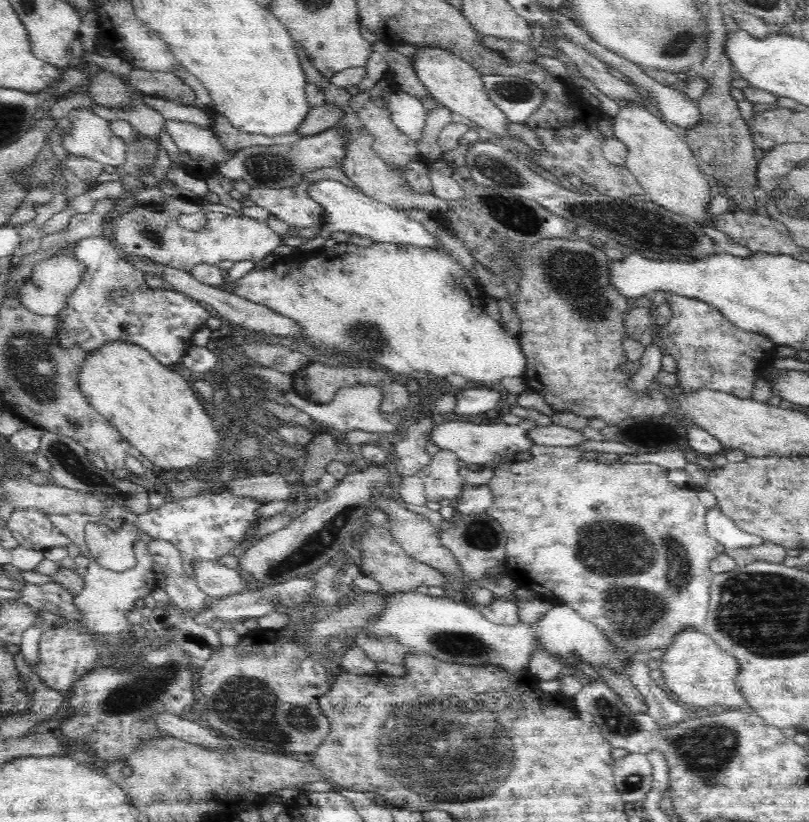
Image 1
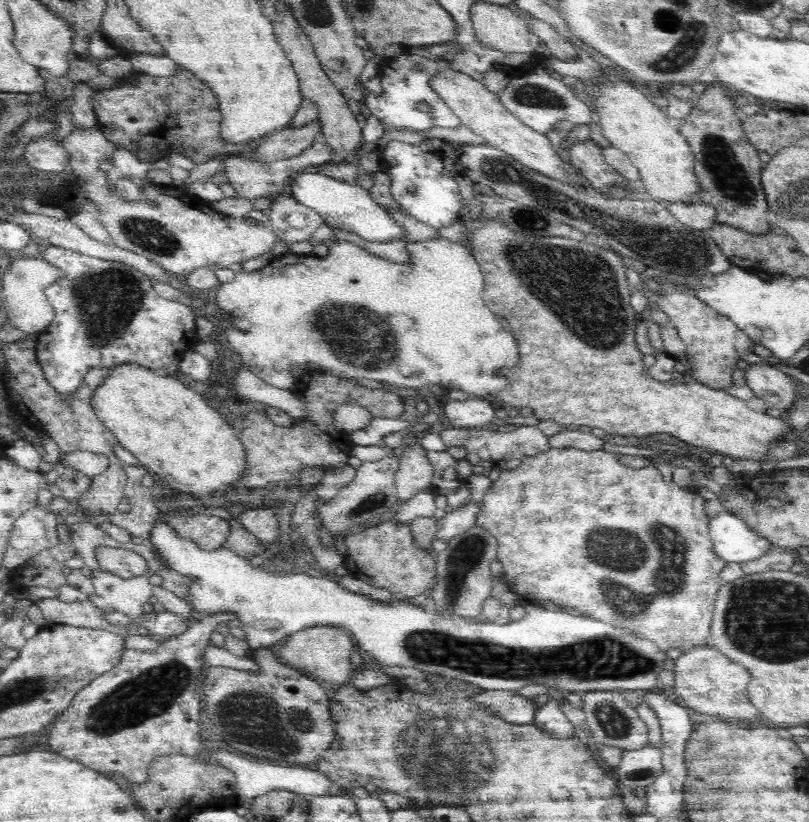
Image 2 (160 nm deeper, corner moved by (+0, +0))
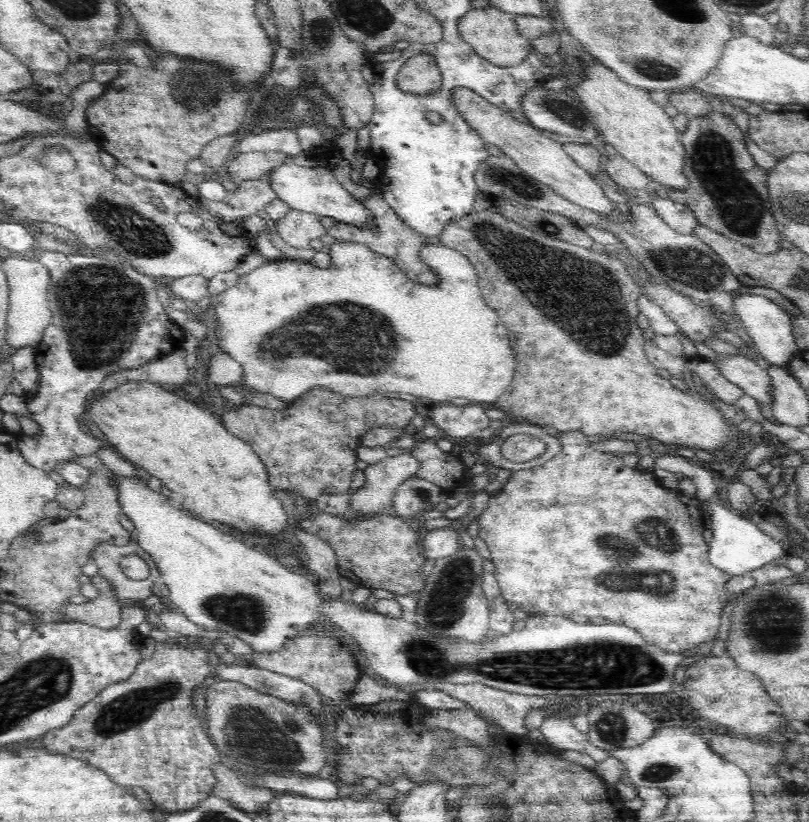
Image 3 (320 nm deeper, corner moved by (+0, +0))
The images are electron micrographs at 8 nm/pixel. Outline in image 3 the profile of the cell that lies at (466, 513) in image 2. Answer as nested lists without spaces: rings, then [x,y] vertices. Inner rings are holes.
[[[453,526],[432,528],[424,532],[424,538],[420,542],[422,554],[430,560],[440,560],[440,558],[454,554],[461,544],[458,533]]]

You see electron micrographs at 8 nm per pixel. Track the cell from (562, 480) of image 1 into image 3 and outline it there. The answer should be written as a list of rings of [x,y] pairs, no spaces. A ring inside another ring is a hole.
[[[568,430],[559,434],[558,441],[562,448],[550,462],[530,470],[520,470],[512,474],[510,480],[505,484],[497,495],[491,496],[485,509],[479,516],[479,532],[481,536],[494,536],[494,538],[482,538],[492,554],[492,562],[496,566],[494,576],[498,580],[498,586],[501,590],[505,602],[517,605],[520,615],[525,619],[530,616],[554,615],[570,616],[570,614],[582,614],[582,616],[602,616],[606,620],[624,624],[630,628],[636,628],[642,633],[642,636],[653,645],[658,645],[663,651],[683,653],[695,653],[704,651],[711,647],[716,639],[716,634],[720,630],[722,610],[726,600],[731,596],[726,590],[726,582],[730,580],[730,574],[712,566],[709,561],[709,545],[706,545],[702,534],[703,525],[703,507],[702,502],[697,497],[690,497],[680,493],[678,490],[667,489],[659,484],[653,473],[644,473],[637,468],[632,469],[624,466],[621,456],[612,453],[597,451],[592,448],[587,435],[578,430]]]

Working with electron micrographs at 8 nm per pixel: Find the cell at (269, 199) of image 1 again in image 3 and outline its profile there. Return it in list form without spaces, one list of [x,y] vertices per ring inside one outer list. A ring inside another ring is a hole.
[[[290,209],[287,215],[270,224],[292,248],[311,248],[310,241],[320,239],[325,234],[320,217],[314,213]]]

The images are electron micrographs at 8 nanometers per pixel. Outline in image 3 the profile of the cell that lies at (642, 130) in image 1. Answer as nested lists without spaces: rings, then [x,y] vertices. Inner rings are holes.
[[[583,51],[577,53],[577,58],[584,68],[584,79],[580,84],[570,87],[571,93],[582,101],[582,104],[594,114],[593,120],[600,134],[604,135],[607,143],[612,144],[626,160],[638,167],[647,176],[651,176],[660,189],[685,189],[688,179],[684,174],[685,150],[681,143],[680,134],[676,131],[672,117],[666,114],[664,109],[652,101],[649,91],[635,86],[624,84],[612,70]]]

